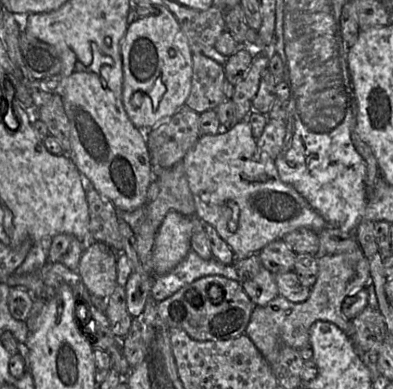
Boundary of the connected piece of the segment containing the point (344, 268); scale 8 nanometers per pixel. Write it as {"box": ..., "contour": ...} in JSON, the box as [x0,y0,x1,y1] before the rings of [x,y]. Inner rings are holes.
{"box":[245,248,370,366],"contour":[[[361,248],[353,252],[323,255],[317,258],[317,278],[306,301],[293,303],[278,295],[265,306],[255,306],[245,330],[257,350],[271,366],[278,359],[282,345],[302,349],[309,344],[310,328],[318,320],[334,323],[350,338],[350,321],[341,311],[345,297],[352,291],[366,287],[370,281],[369,263]]]}

